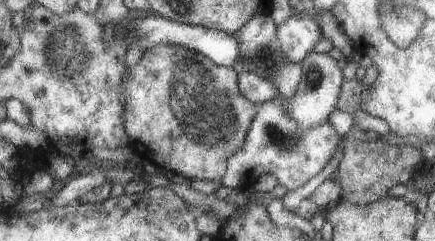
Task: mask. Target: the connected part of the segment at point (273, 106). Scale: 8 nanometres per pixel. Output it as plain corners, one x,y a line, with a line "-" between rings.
278,96
270,97
259,105
258,112
246,130
242,146
228,157
219,184
222,187
242,189
251,187
255,179
262,178
262,174
272,174
282,188
294,190
326,166
333,158
340,139
327,121
310,126
310,130
298,130
296,122
287,114
285,103

